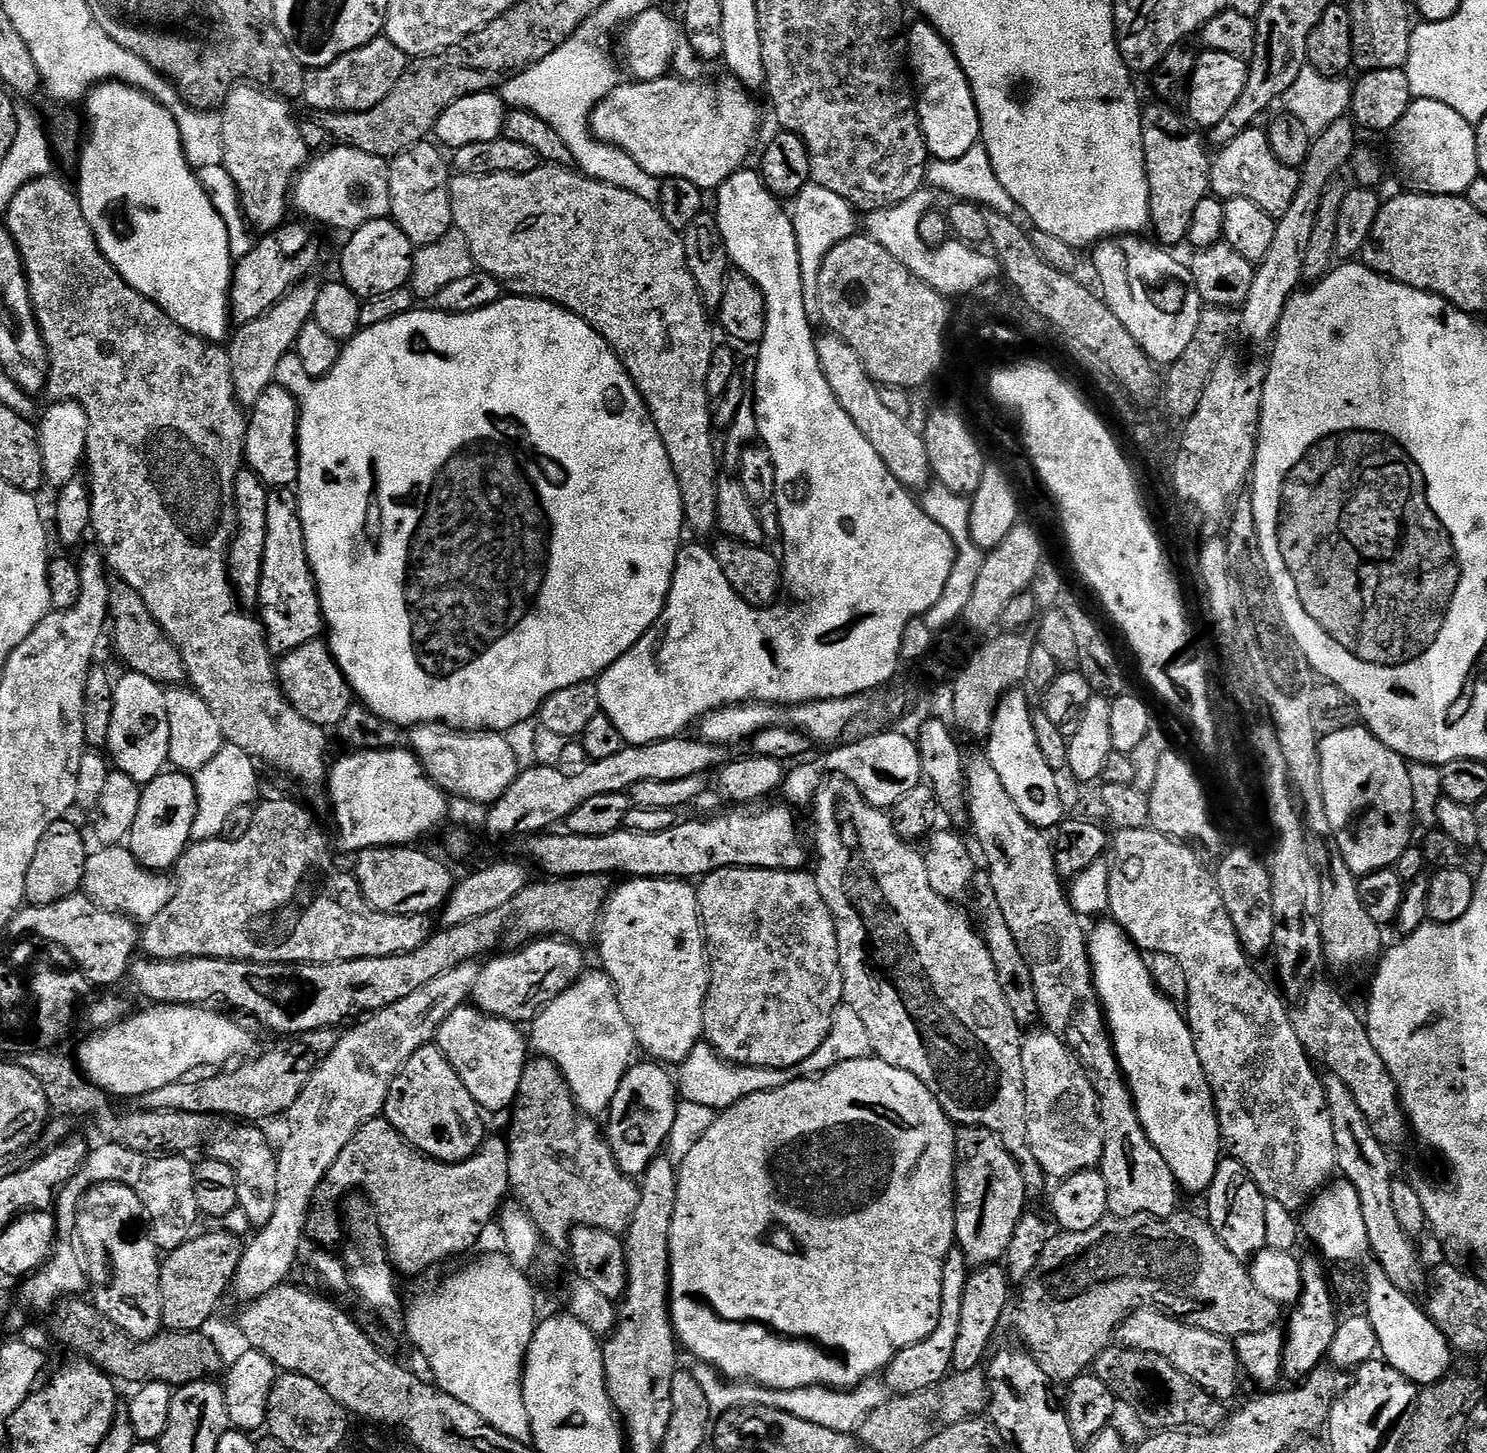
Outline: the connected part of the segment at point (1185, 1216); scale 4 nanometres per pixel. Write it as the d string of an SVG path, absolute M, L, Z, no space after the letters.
M1184 1210L1176 1211L1173 1216L1168 1216L1165 1220L1146 1214L1138 1214L1137 1216L1109 1215L1102 1222L1098 1222L1098 1226L1090 1226L1090 1230L1082 1230L1081 1232L1060 1230L1057 1233L1057 1236L1056 1233L1049 1235L1047 1242L1044 1243L1042 1254L1038 1258L1038 1266L1034 1266L1034 1271L1024 1279L1023 1284L1019 1285L1020 1297L1017 1300L1015 1297L1014 1303L1011 1305L1010 1320L1012 1316L1012 1324L1016 1327L1017 1334L1024 1339L1022 1341L1023 1347L1031 1352L1038 1363L1058 1382L1071 1382L1074 1378L1085 1375L1095 1365L1096 1359L1102 1355L1105 1348L1113 1343L1116 1330L1124 1319L1140 1308L1155 1308L1177 1320L1183 1320L1185 1324L1202 1330L1210 1330L1210 1334L1229 1338L1235 1338L1242 1334L1258 1334L1262 1330L1277 1327L1278 1321L1276 1319L1282 1312L1281 1305L1266 1298L1262 1294L1262 1290L1258 1290L1258 1286L1254 1286L1251 1271L1246 1267L1245 1261L1241 1257L1235 1256L1230 1250L1226 1250L1222 1238L1218 1238L1218 1234L1203 1215L1191 1216Z

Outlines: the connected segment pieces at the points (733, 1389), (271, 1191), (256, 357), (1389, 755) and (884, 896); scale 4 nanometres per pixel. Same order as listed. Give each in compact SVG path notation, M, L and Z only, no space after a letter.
M696 1362L693 1365L690 1368L691 1374L706 1393L706 1402L713 1414L723 1414L735 1408L742 1408L745 1404L761 1404L767 1408L782 1410L786 1414L794 1414L794 1418L826 1426L826 1430L855 1433L861 1422L874 1410L878 1410L878 1406L882 1406L886 1399L885 1385L876 1378L869 1378L851 1390L817 1386L783 1392L773 1388L761 1388L758 1384L747 1382L726 1382L725 1377L721 1376L712 1365L703 1362Z
M240 1122L229 1132L221 1136L213 1135L207 1145L207 1155L218 1162L226 1162L234 1170L238 1178L239 1211L253 1224L253 1229L259 1230L274 1218L274 1206L278 1203L278 1158L277 1149L272 1148L263 1127L253 1126L248 1122Z
M316 278L303 280L301 284L291 288L274 307L266 310L262 318L254 318L254 322L246 322L235 329L227 350L236 399L241 405L256 404L258 398L262 398L262 390L274 383L278 362L282 362L282 358L286 358L286 354L295 349L298 334L302 334L302 326L312 320L314 302L318 302L320 285L321 281Z
M1355 726L1340 729L1321 739L1320 765L1326 818L1348 869L1359 878L1374 870L1393 867L1413 843L1414 799L1408 773L1409 765L1404 757L1385 746L1367 727Z
M835 774L829 775L824 783L820 785L816 792L814 801L814 809L816 808L816 852L820 855L820 865L814 868L814 875L818 882L818 890L822 894L822 898L826 902L826 906L830 910L830 914L834 918L834 926L836 927L836 937L838 938L838 954L840 955L840 969L842 970L842 982L844 983L844 999L843 1003L850 1006L850 1010L854 1010L854 1014L858 1014L858 1018L862 1018L863 1024L866 1026L866 1034L870 1034L870 1042L872 1043L873 1053L879 1059L885 1060L890 1066L906 1070L910 1074L914 1074L914 1078L918 1078L926 1085L931 1092L936 1095L936 1100L942 1106L942 1110L948 1115L949 1120L953 1125L963 1126L965 1128L985 1128L999 1136L1004 1142L1004 1148L1016 1160L1016 1165L1020 1167L1022 1174L1022 1182L1028 1187L1029 1197L1036 1198L1044 1192L1044 1180L1046 1181L1046 1173L1044 1167L1038 1162L1038 1158L1034 1158L1034 1154L1028 1145L1028 1131L1026 1130L1026 1094L1024 1093L1024 1076L1022 1070L1022 1048L1025 1037L1020 1034L1022 1025L1014 1018L1014 1013L1010 1010L1010 1005L1006 1003L1006 998L1002 994L1002 986L998 986L998 970L994 970L994 958L990 958L990 950L984 945L984 937L980 935L977 925L968 921L968 916L964 912L959 912L957 905L951 900L944 900L938 894L934 894L934 886L930 886L930 874L926 870L926 862L923 855L919 851L916 852L911 843L898 835L896 827L892 825L891 815L883 808L876 808L873 804L868 804L866 798L860 792L860 786L857 781L850 780L846 776L838 776Z

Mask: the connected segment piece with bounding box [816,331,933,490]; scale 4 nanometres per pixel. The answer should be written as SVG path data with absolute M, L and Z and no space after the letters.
M829 331L817 335L816 349L818 362L822 366L822 374L826 382L830 382L830 390L834 390L834 398L838 398L842 410L850 414L854 426L862 430L866 442L874 446L878 458L886 462L886 470L894 474L894 478L903 488L924 490L928 487L933 475L930 454L926 454L926 442L923 435L917 429L915 432L908 425L909 421L905 417L893 414L886 406L886 402L882 402L881 385L872 379L862 358L858 358L858 350L854 350L854 346L850 346L841 336Z

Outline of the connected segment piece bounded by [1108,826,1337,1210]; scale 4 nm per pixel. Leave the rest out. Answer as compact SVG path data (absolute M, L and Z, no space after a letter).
M1148 826L1140 829L1122 829L1117 831L1115 835L1110 840L1108 912L1111 919L1119 924L1122 931L1127 932L1137 948L1148 954L1153 952L1170 954L1170 958L1178 958L1178 962L1182 962L1182 970L1186 970L1186 982L1190 986L1186 1005L1188 1029L1192 1032L1198 1062L1202 1062L1202 1070L1206 1074L1208 1085L1212 1091L1212 1101L1216 1104L1216 1117L1220 1123L1220 1139L1227 1155L1233 1160L1242 1162L1242 1166L1246 1166L1246 1170L1254 1178L1254 1182L1260 1187L1265 1198L1274 1202L1282 1202L1282 1206L1293 1210L1303 1209L1337 1171L1334 1122L1330 1122L1330 1110L1324 1093L1324 1081L1319 1075L1316 1077L1315 1070L1317 1071L1317 1069L1314 1067L1308 1051L1304 1049L1302 1042L1298 1042L1298 1034L1292 1025L1289 1005L1284 1005L1286 1003L1285 997L1275 987L1272 989L1252 969L1253 961L1240 945L1240 939L1234 930L1234 922L1230 922L1230 914L1226 914L1222 894L1216 889L1213 873L1209 869L1207 872L1200 865L1199 858L1191 852L1193 849L1187 843L1174 840L1170 836L1164 836L1161 832Z

